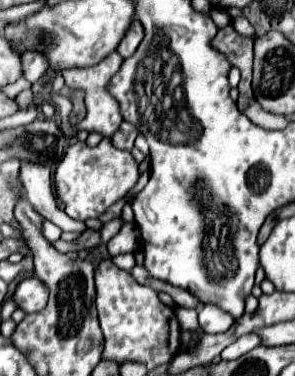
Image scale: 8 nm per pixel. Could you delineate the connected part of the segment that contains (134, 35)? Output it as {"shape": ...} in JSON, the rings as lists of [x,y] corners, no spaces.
{"shape":[[[133,21],[133,25],[129,27],[129,33],[125,33],[123,41],[119,43],[117,53],[121,53],[123,57],[131,57],[137,51],[141,41],[143,41],[143,25],[139,21]]]}

